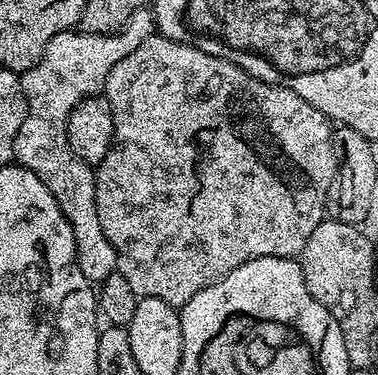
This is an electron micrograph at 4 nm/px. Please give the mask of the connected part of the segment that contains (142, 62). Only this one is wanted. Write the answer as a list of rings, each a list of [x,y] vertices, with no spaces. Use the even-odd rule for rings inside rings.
[[[151,33],[144,41],[140,41],[140,45],[136,45],[136,49],[124,57],[124,61],[113,67],[112,73],[108,73],[104,94],[108,105],[112,105],[114,140],[104,161],[97,163],[94,172],[96,213],[100,213],[100,229],[104,229],[104,237],[108,237],[108,241],[112,241],[112,249],[116,249],[117,274],[128,281],[132,293],[144,299],[156,297],[181,309],[188,301],[192,301],[192,297],[196,297],[196,293],[200,293],[200,289],[208,289],[208,285],[220,281],[232,273],[232,269],[244,265],[249,259],[289,259],[301,256],[304,245],[308,245],[308,237],[312,237],[312,229],[316,229],[316,225],[320,225],[326,215],[330,186],[338,172],[332,123],[324,113],[320,113],[320,109],[308,105],[304,97],[296,97],[292,89],[277,87],[252,77],[232,61],[212,57],[191,43],[172,41],[157,33]]]

